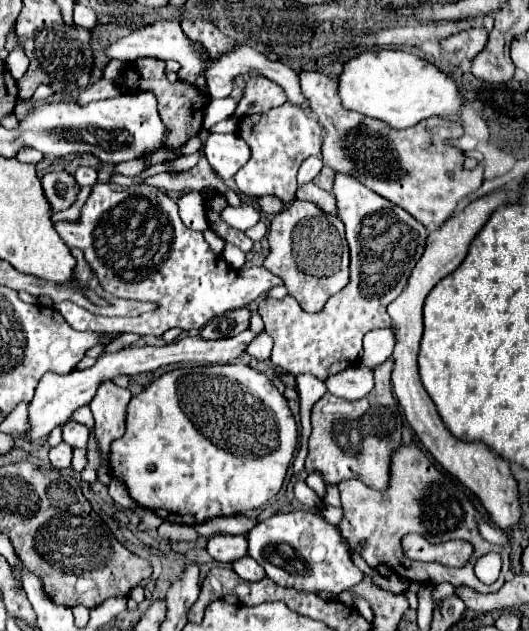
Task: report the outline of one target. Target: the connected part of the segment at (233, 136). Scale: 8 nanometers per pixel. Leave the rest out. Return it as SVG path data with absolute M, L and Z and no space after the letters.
M211 133L205 142L204 152L215 173L229 181L251 157L249 145L237 133Z

